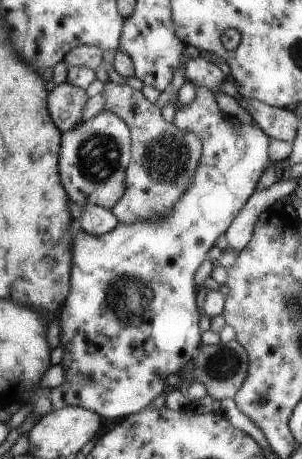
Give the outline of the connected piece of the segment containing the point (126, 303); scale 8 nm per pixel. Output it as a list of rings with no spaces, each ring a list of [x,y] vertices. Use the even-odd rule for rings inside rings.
[[[199,86],[196,88],[195,97],[187,104],[182,106],[178,102],[174,109],[174,118],[172,123],[175,127],[178,127],[184,132],[191,132],[199,136],[202,139],[202,159],[198,163],[196,173],[192,178],[192,185],[180,196],[178,201],[174,204],[172,212],[168,216],[164,216],[159,220],[148,222],[147,220],[139,220],[132,224],[124,224],[117,222],[117,225],[109,230],[106,234],[100,236],[89,235],[83,232],[77,227],[74,235],[74,241],[72,245],[72,263],[70,274],[70,291],[64,300],[61,313],[58,315],[59,324],[59,339],[60,347],[63,354],[59,365],[62,367],[64,378],[60,385],[54,388],[37,388],[33,395],[31,395],[27,404],[31,404],[32,410],[27,415],[32,414],[41,417],[47,412],[53,411],[57,408],[65,406],[77,406],[87,410],[94,411],[97,415],[103,416],[106,424],[112,424],[115,419],[122,419],[129,414],[142,410],[153,397],[157,397],[163,389],[165,389],[165,377],[169,373],[179,373],[183,369],[185,363],[191,361],[193,357],[193,349],[199,345],[199,329],[197,329],[197,317],[200,313],[197,313],[197,305],[195,305],[195,283],[193,283],[193,273],[197,271],[197,267],[203,263],[209,247],[215,243],[217,235],[224,233],[227,226],[235,219],[235,216],[239,213],[241,207],[247,197],[255,191],[255,185],[263,173],[263,169],[267,167],[269,163],[268,156],[268,143],[269,136],[263,133],[263,130],[257,124],[243,123],[237,119],[236,122],[232,122],[229,116],[224,116],[222,111],[219,110],[213,94],[210,89],[205,86]]]

